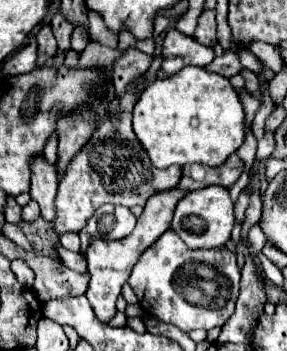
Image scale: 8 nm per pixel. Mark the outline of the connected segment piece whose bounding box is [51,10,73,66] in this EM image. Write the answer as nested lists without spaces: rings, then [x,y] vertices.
[[[57,10],[57,14],[51,20],[51,26],[53,26],[53,34],[57,38],[57,46],[59,46],[55,66],[61,66],[63,64],[63,54],[69,50],[69,38],[71,38],[71,32],[73,32],[73,24],[63,16],[61,10]]]

